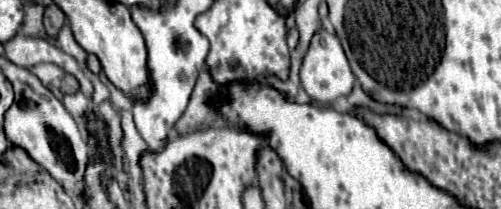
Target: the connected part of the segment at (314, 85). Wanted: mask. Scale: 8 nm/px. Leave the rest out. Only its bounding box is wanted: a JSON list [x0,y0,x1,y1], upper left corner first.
[300,28,354,102]

